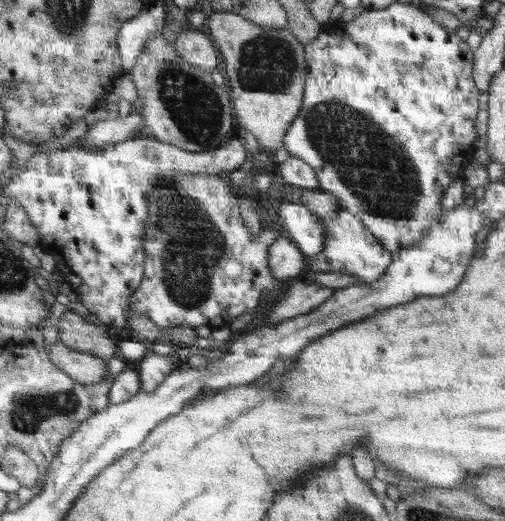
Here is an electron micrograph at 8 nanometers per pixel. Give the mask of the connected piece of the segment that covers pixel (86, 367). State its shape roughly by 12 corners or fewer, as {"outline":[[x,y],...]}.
{"outline":[[46,343],[54,365],[76,381],[102,383],[108,361]]}

